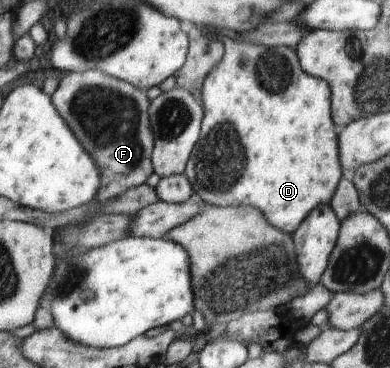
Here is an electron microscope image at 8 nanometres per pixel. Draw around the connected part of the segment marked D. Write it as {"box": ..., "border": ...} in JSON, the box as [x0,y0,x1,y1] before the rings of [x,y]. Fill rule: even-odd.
{"box":[184,37,343,234],"border":[[[221,37],[221,41],[225,48],[223,57],[202,82],[200,135],[184,174],[205,205],[257,207],[269,225],[293,234],[309,211],[321,203],[330,203],[343,177],[338,129],[331,111],[331,88],[325,79],[313,77],[301,69],[294,48],[237,43],[229,37]],[[237,137],[241,147],[233,147],[233,139]]]}

